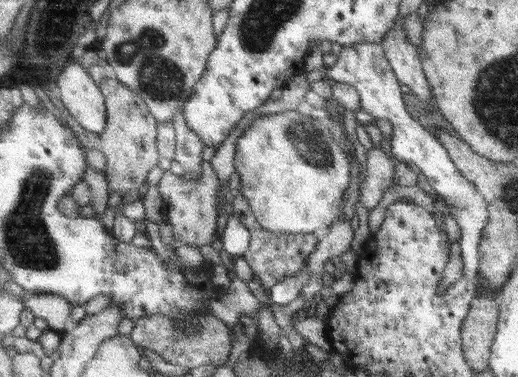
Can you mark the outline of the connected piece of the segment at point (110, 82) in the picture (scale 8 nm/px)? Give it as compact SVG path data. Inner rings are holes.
M113 75L100 83L108 101L108 130L101 135L103 153L108 157L107 176L110 191L120 191L123 196L148 183L150 174L160 165L162 153L158 143L160 123L148 103L126 83Z

